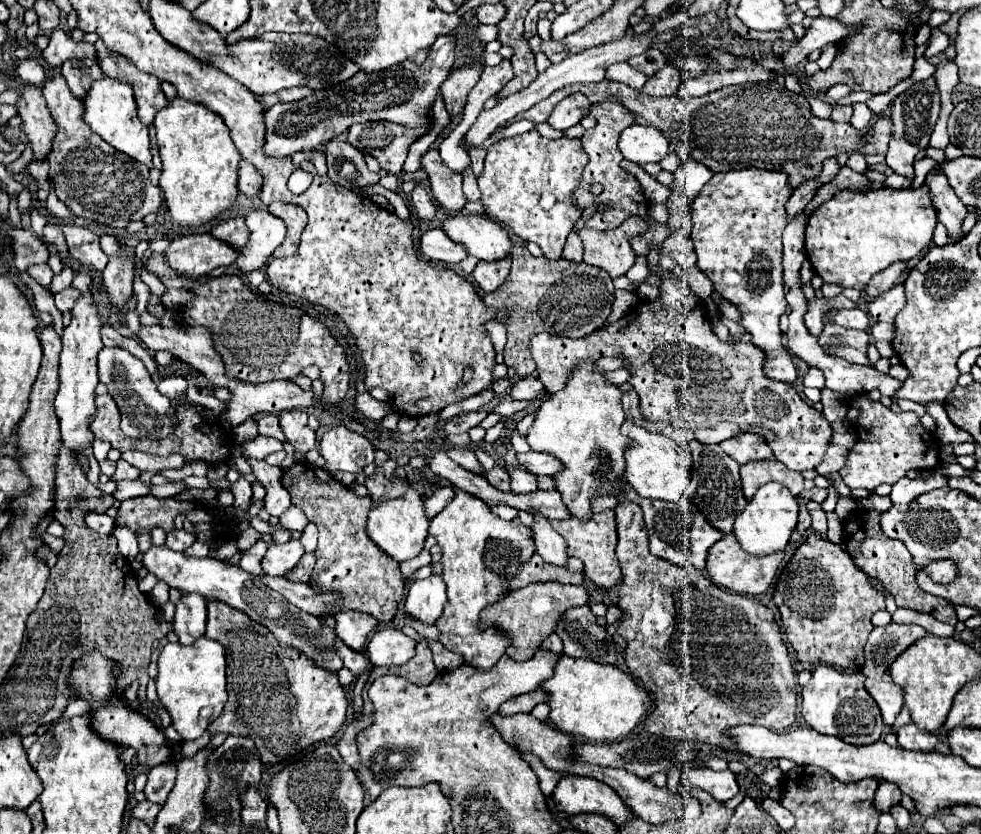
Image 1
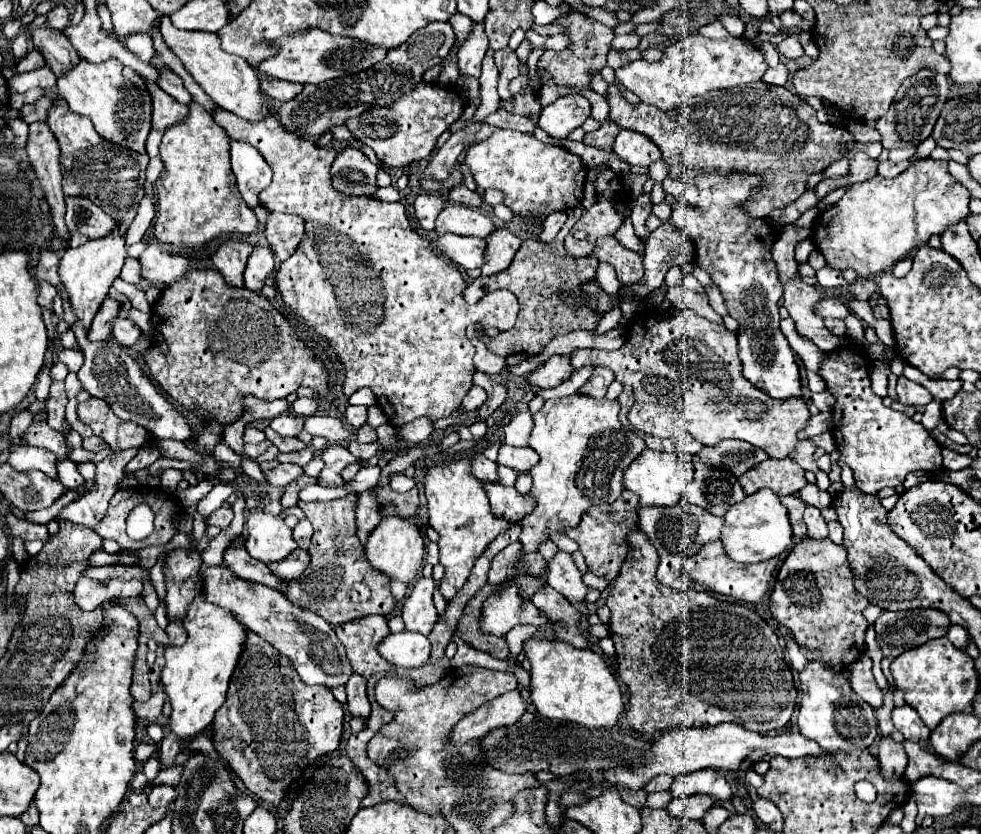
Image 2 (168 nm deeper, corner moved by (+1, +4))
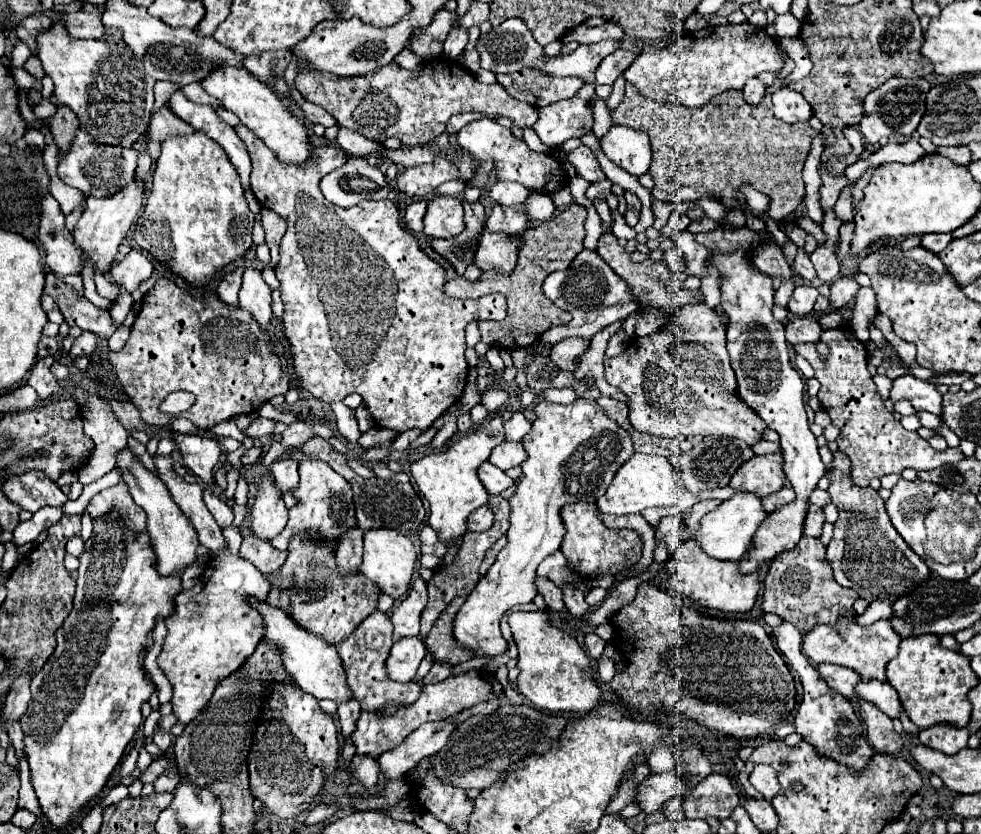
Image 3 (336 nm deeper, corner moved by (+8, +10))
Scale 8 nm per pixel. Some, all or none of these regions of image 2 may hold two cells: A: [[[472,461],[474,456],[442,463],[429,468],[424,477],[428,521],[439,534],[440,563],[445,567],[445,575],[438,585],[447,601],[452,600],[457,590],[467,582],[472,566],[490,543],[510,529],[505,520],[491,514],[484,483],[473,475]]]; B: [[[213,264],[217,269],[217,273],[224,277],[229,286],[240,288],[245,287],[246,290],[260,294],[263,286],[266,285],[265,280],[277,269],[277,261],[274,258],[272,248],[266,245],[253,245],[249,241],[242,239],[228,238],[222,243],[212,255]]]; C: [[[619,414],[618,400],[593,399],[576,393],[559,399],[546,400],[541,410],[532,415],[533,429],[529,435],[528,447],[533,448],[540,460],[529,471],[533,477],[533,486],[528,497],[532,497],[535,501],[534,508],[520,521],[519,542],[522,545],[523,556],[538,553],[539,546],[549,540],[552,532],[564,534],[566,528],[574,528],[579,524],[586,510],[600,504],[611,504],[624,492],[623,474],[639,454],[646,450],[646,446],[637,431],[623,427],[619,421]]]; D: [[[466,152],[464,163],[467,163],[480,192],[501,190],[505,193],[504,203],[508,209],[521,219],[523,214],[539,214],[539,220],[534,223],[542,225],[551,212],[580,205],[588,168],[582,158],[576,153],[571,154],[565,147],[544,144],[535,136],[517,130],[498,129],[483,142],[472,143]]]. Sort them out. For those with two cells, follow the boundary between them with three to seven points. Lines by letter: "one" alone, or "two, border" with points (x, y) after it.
A: one
B: two, border (253, 245), (243, 272), (244, 286)
C: one
D: one

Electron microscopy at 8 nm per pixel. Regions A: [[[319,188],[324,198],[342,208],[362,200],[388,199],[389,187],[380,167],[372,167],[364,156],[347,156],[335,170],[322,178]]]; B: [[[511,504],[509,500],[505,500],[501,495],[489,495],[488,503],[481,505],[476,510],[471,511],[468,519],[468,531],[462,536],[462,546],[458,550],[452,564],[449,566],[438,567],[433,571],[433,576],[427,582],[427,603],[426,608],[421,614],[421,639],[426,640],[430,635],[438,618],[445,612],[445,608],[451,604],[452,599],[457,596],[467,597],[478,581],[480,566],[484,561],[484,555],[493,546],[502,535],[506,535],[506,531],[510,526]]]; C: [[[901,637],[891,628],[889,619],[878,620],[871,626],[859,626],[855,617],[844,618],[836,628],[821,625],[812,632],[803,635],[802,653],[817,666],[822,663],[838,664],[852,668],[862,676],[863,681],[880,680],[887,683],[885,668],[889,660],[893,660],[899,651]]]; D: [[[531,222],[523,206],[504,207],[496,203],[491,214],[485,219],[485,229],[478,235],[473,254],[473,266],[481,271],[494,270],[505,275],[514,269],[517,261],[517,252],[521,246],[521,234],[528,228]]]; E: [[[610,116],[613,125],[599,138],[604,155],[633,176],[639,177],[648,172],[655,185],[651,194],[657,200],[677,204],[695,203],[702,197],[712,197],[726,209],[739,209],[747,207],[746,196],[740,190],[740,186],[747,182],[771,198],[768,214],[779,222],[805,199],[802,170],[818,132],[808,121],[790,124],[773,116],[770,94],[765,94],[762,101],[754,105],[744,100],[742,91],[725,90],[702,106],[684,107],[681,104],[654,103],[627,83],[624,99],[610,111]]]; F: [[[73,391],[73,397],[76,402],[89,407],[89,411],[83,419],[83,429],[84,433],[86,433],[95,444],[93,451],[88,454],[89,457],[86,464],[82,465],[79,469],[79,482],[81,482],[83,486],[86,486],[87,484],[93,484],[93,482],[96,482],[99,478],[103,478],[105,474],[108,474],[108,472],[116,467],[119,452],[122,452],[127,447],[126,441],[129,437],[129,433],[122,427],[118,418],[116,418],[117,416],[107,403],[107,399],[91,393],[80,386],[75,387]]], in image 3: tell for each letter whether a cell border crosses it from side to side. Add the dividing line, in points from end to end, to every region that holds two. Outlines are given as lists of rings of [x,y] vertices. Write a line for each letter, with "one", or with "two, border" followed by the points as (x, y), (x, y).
A: one
B: two, border (487, 504), (494, 511), (493, 523), (488, 529), (483, 531), (468, 531)
C: one
D: two, border (484, 229), (499, 234), (520, 236)
E: two, border (613, 125), (619, 124), (638, 129), (647, 136), (651, 148), (651, 157), (647, 171)
F: one

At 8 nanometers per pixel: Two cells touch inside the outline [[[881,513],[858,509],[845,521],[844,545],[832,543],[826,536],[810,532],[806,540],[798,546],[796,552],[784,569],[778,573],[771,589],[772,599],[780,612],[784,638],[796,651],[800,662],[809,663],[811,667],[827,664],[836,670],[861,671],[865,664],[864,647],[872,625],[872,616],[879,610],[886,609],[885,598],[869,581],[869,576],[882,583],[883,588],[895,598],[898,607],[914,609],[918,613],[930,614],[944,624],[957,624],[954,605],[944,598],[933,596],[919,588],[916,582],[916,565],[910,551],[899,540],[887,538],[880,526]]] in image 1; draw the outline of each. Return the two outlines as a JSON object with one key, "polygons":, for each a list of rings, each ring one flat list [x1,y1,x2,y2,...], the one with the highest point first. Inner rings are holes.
{"polygons":[[[858,509,845,521,844,547,854,559,855,566,866,573,867,577,873,577,882,583,883,588,895,598,898,607,914,609,918,613,930,614,944,624,957,624,957,614,954,605,944,598,933,596,919,588,916,582,916,565,910,551,899,540,887,538,880,526,881,513]],[[810,532,806,540,797,547,792,558,778,573,771,589,772,599,780,612,784,638,796,651,800,662,811,667,827,664,836,670,861,671,865,664,864,647,872,625,872,616,886,609,885,598,869,581,866,573,855,566,844,545,832,543,826,536]]]}

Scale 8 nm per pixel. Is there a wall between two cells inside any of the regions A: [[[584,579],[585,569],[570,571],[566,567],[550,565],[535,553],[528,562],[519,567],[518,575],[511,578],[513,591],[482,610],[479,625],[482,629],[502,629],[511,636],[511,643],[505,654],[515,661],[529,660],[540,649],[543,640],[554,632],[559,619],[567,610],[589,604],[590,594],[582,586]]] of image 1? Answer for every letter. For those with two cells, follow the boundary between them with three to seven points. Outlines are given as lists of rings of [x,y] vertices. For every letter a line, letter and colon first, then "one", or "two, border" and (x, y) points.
A: two, border (581, 585), (557, 581), (535, 581), (513, 589)

